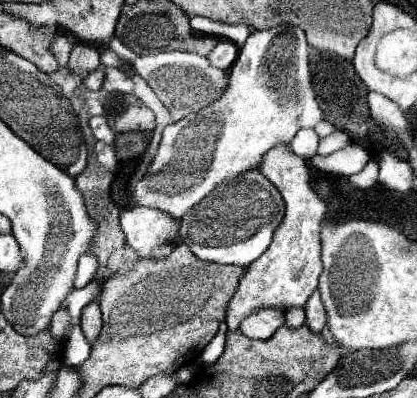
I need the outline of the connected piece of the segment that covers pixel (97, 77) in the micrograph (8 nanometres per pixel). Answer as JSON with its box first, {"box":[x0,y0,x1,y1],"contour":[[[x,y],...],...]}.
{"box":[82,66,104,90],"contour":[[[100,66],[98,70],[94,70],[94,72],[90,72],[84,80],[82,80],[82,84],[88,88],[88,90],[100,90],[100,86],[102,86],[102,78],[104,76],[104,66]]]}

